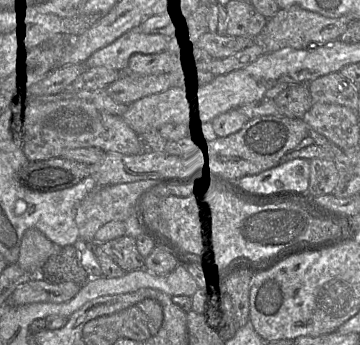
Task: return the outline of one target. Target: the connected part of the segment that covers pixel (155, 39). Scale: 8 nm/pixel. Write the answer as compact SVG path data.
M134 28L98 50L87 61L87 69L98 66L123 70L134 54L157 55L168 50L168 41L159 33L144 33Z

